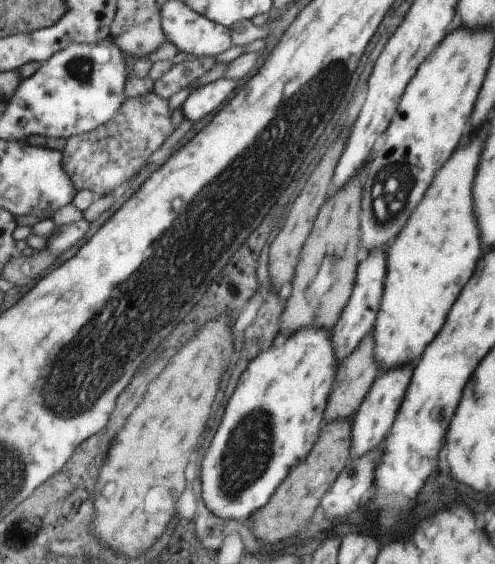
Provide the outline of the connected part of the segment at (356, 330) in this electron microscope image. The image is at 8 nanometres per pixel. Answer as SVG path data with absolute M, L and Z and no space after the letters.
M370 250L368 256L362 260L362 266L358 266L358 286L354 286L354 298L350 298L350 306L346 306L346 314L338 318L338 326L332 328L334 334L334 350L338 350L338 356L348 358L348 352L358 349L364 334L370 332L374 324L374 314L378 312L378 302L382 294L382 282L384 282L386 262L384 262L384 250Z

